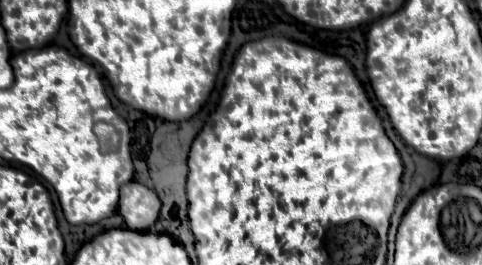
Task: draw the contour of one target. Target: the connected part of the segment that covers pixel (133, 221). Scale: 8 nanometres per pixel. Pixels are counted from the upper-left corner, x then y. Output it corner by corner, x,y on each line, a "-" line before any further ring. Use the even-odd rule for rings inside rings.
131,181
121,187
119,213
131,231
147,231
159,217
161,201
157,193
143,183

